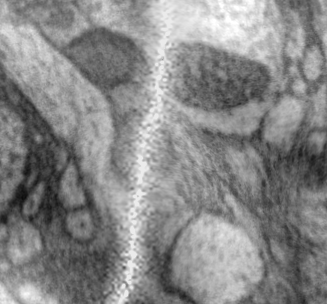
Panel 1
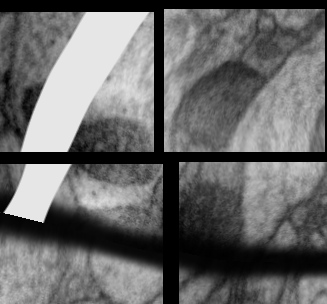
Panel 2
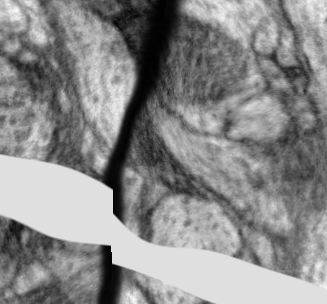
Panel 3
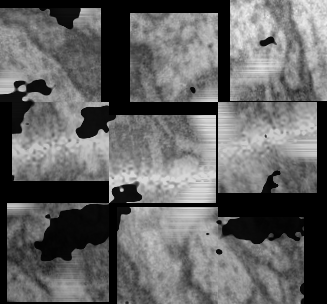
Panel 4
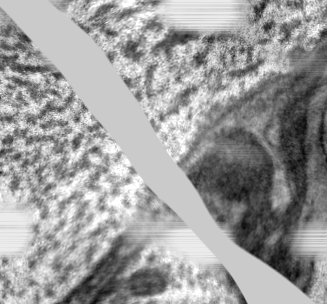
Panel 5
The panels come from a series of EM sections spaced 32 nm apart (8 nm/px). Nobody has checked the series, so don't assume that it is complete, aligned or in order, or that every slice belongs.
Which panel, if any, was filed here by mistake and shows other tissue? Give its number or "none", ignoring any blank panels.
5

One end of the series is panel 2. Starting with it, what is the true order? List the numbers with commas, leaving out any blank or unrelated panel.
2, 1, 4, 3

